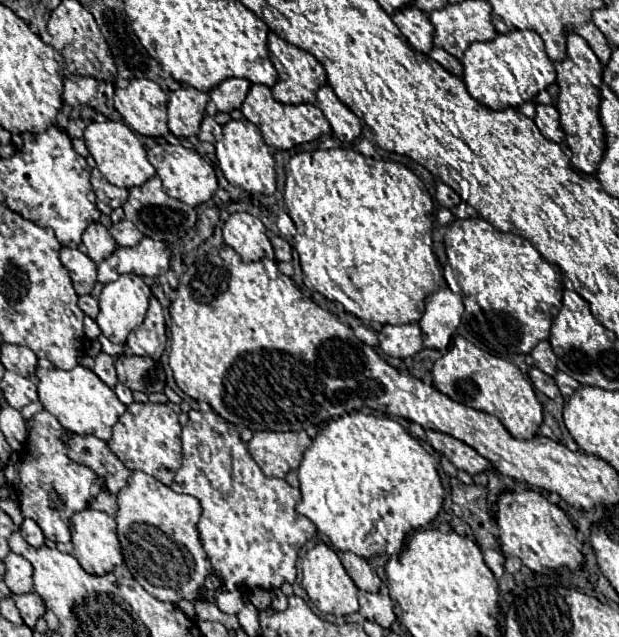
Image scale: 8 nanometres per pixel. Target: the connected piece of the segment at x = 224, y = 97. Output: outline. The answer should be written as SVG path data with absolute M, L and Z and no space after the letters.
M225 79L223 83L219 83L217 87L213 87L209 91L211 97L211 111L223 111L223 113L231 113L233 109L239 109L249 93L251 83L247 79Z

